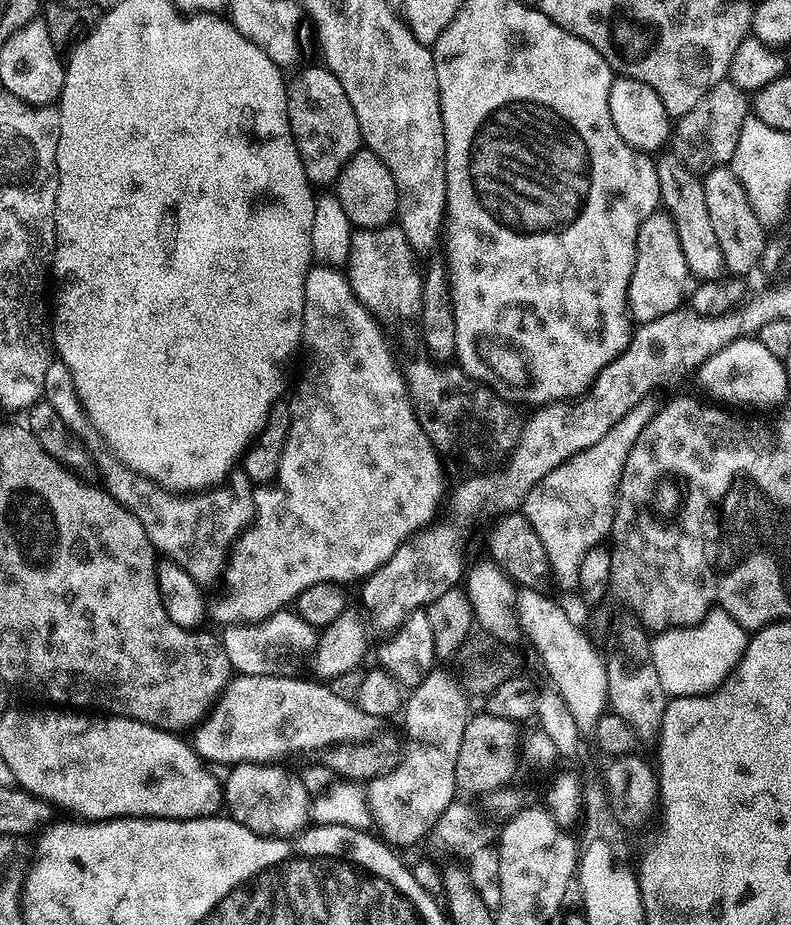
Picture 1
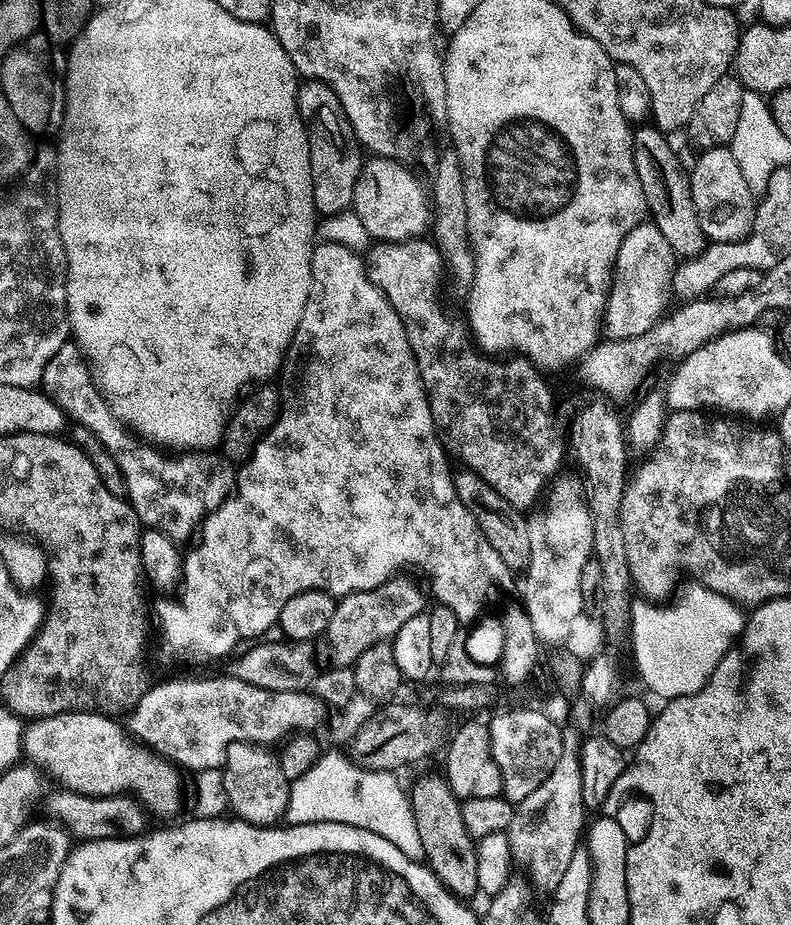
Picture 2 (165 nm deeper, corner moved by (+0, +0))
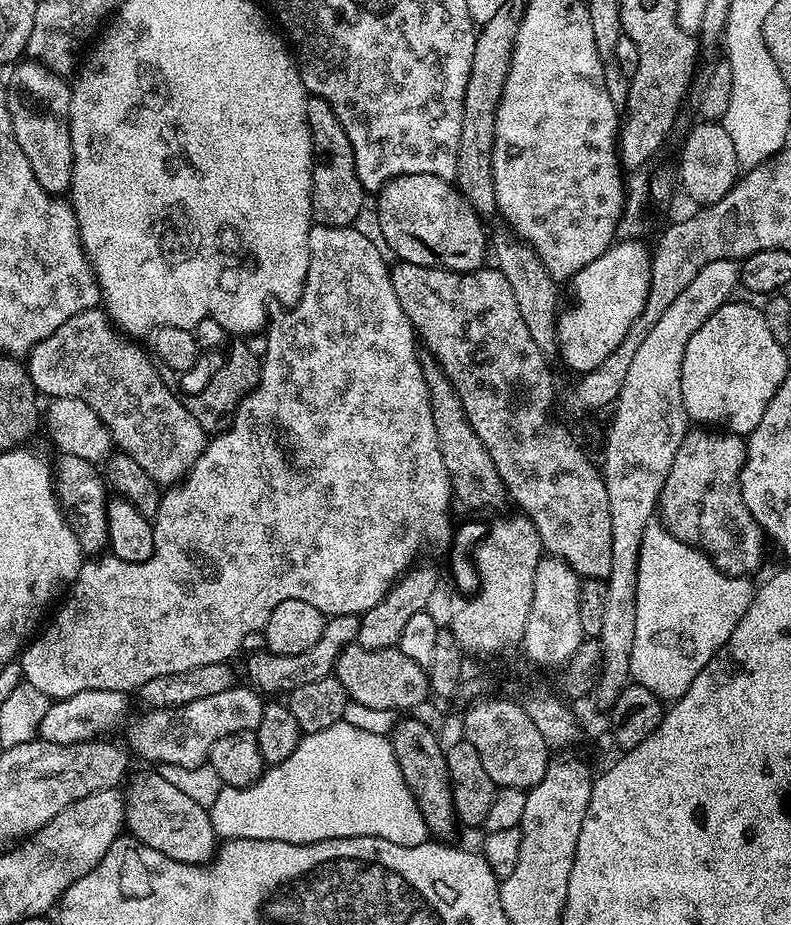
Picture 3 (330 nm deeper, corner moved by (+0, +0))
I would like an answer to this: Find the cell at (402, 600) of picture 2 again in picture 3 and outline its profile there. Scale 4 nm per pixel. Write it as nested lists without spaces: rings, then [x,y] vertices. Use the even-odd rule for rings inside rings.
[[[334,616],[325,623],[322,630],[322,638],[310,646],[310,650],[302,650],[297,656],[276,656],[273,652],[259,650],[248,660],[247,683],[261,694],[268,692],[281,692],[287,694],[298,686],[306,686],[306,682],[318,682],[318,678],[326,678],[333,675],[336,660],[340,657],[340,651],[347,644],[353,643],[358,634],[360,616]]]

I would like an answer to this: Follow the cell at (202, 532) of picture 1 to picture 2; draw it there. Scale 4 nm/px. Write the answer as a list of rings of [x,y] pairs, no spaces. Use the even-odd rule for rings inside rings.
[[[75,342],[62,345],[58,354],[46,362],[39,387],[63,410],[73,425],[93,432],[98,442],[110,450],[110,458],[118,462],[118,470],[122,470],[122,478],[126,482],[126,499],[145,529],[153,528],[164,532],[173,542],[181,542],[191,532],[193,535],[201,520],[230,495],[234,472],[224,465],[223,455],[212,450],[184,450],[179,454],[169,454],[138,436],[120,420],[104,401],[92,379],[92,369],[84,359],[84,351]]]

